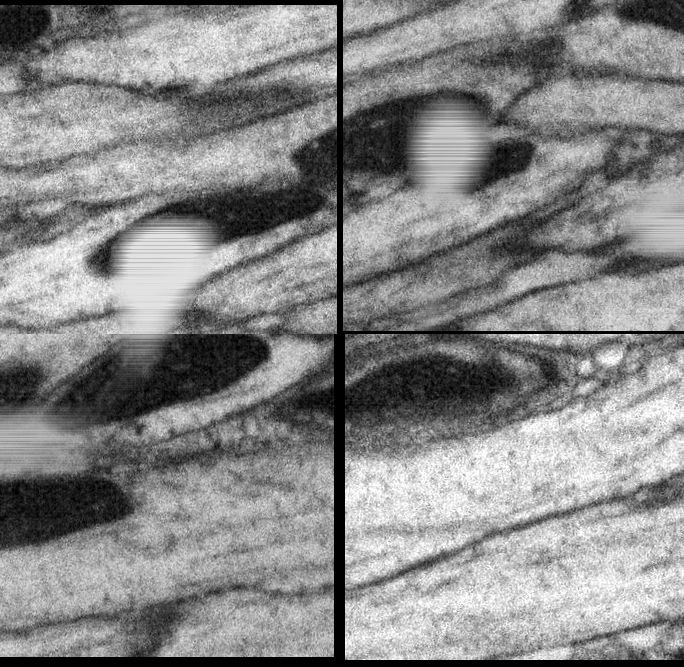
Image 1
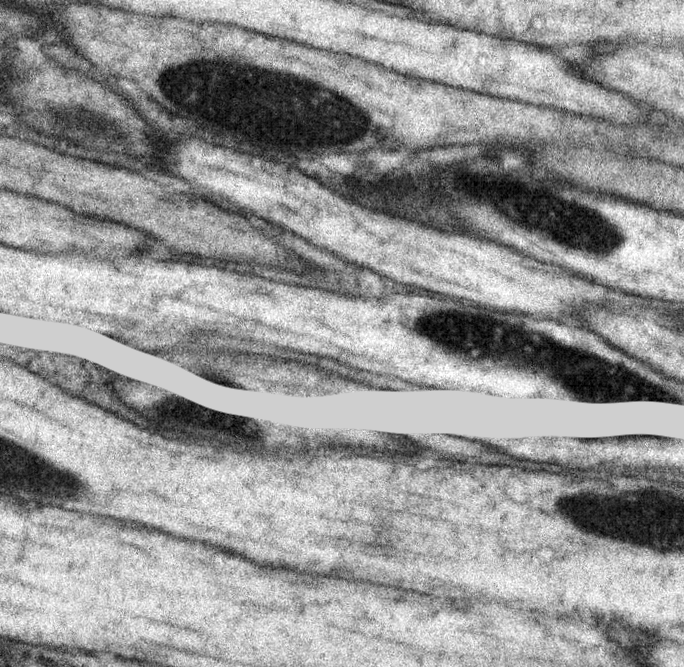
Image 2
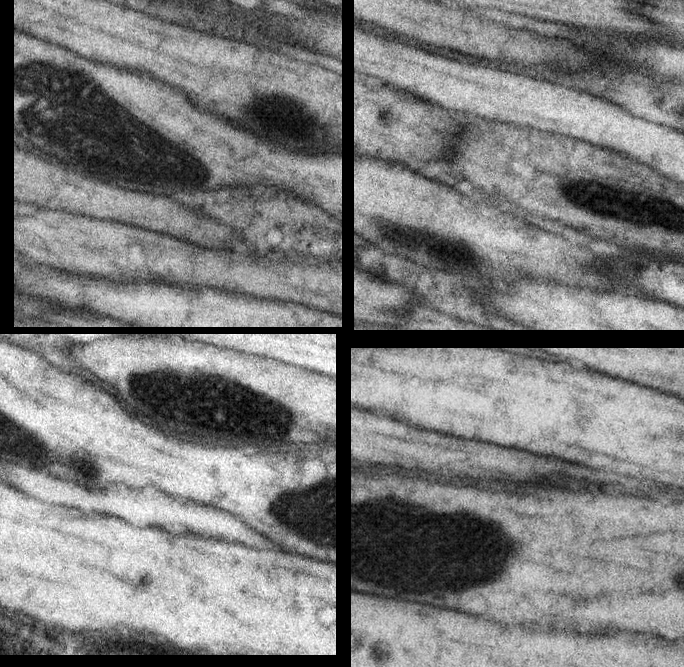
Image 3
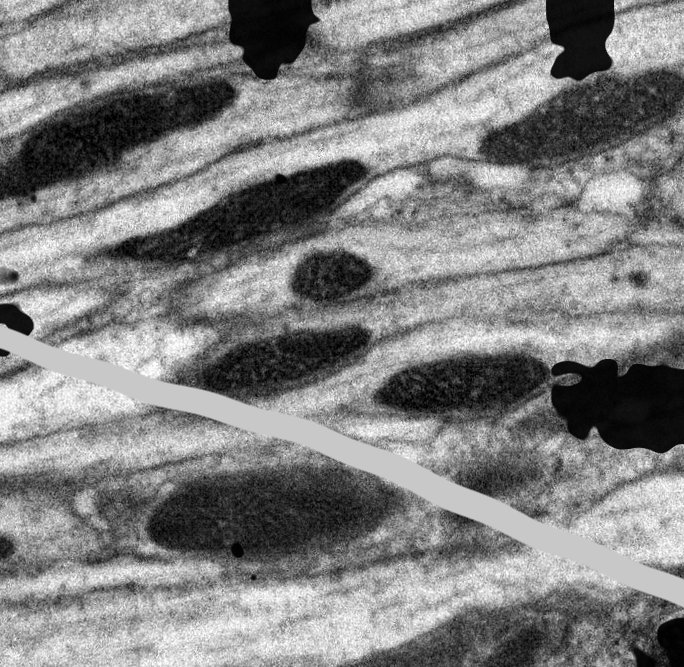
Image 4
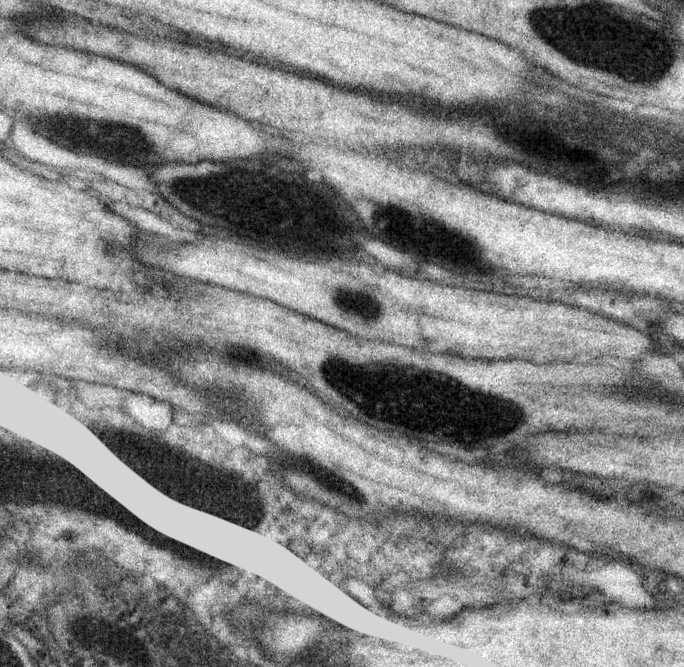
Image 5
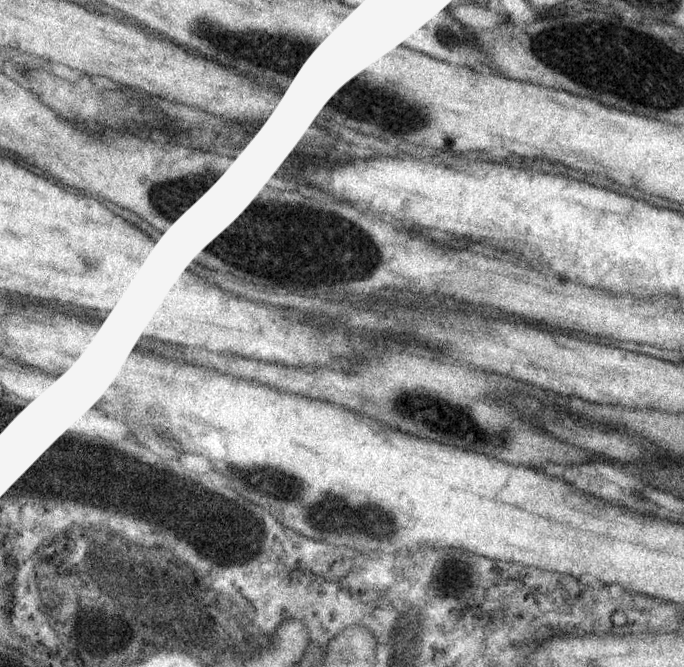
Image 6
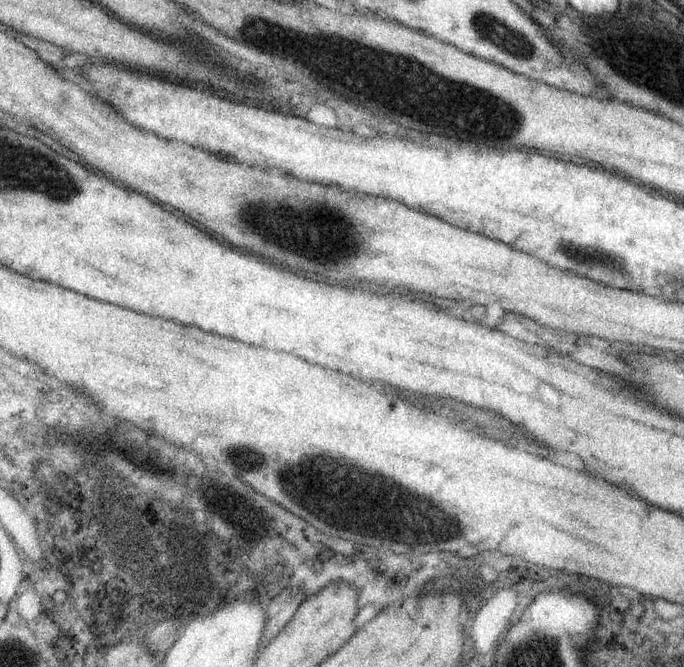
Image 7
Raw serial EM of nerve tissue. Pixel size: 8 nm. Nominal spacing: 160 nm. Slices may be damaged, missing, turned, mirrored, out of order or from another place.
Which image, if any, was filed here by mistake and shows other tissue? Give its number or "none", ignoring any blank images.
none

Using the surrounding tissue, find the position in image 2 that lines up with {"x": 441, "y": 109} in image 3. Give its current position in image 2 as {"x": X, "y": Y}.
{"x": 418, "y": 77}

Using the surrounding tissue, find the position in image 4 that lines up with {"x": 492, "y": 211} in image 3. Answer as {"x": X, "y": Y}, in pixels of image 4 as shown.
{"x": 201, "y": 180}

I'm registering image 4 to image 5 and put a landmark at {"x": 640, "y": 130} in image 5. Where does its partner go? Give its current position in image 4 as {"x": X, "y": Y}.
{"x": 52, "y": 102}

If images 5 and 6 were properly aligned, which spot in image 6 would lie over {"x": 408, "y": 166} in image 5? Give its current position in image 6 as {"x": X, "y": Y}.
{"x": 416, "y": 192}

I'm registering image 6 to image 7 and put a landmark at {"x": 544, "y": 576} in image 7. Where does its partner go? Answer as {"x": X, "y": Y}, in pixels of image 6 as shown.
{"x": 522, "y": 575}

